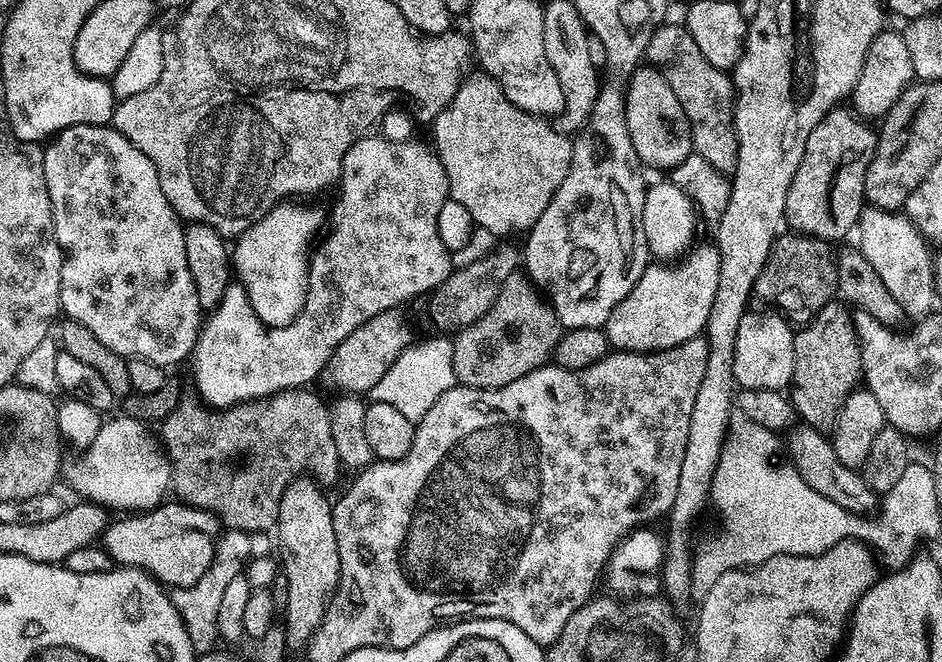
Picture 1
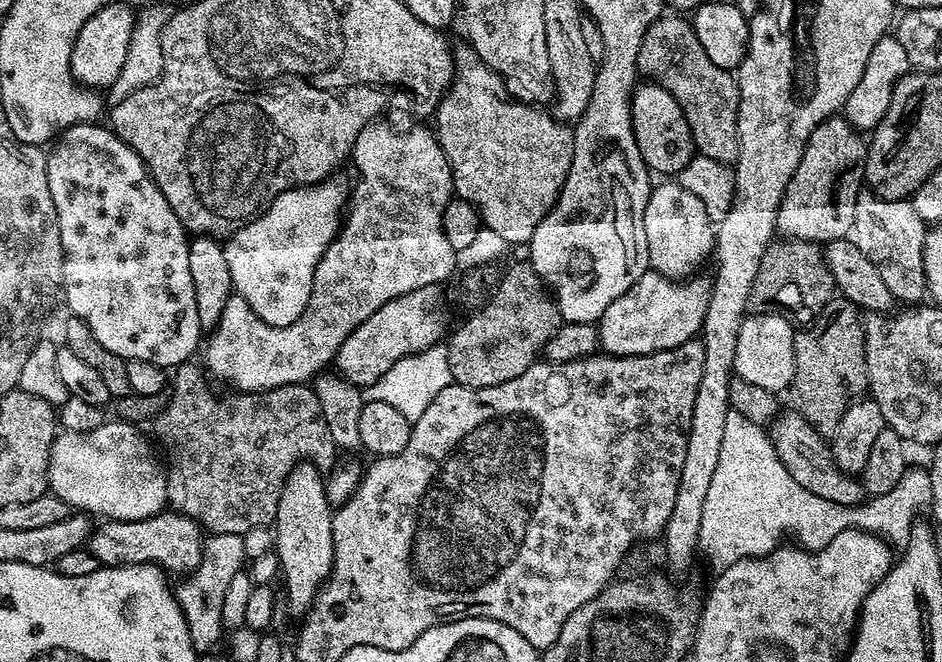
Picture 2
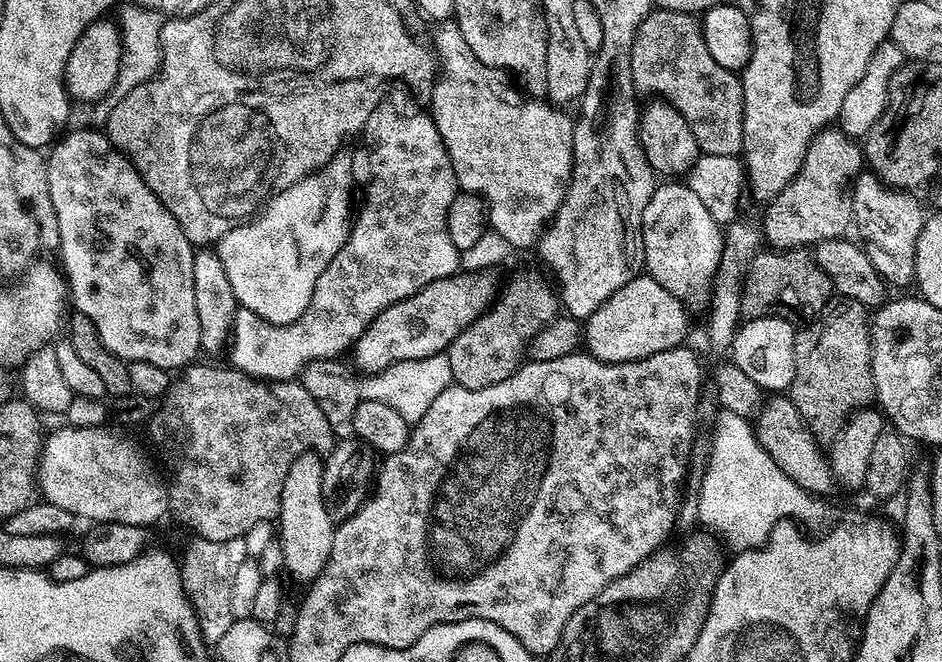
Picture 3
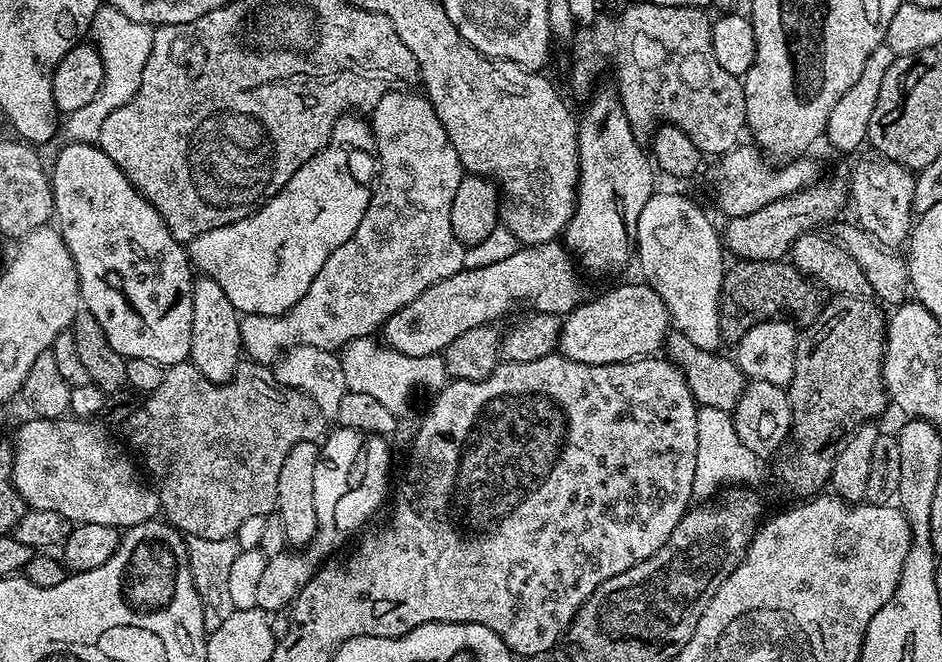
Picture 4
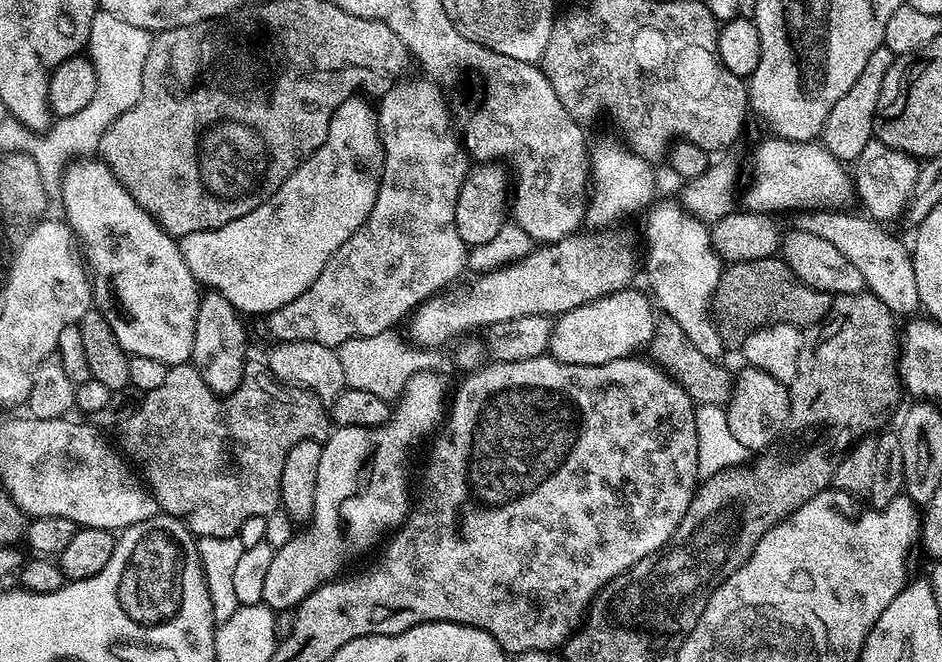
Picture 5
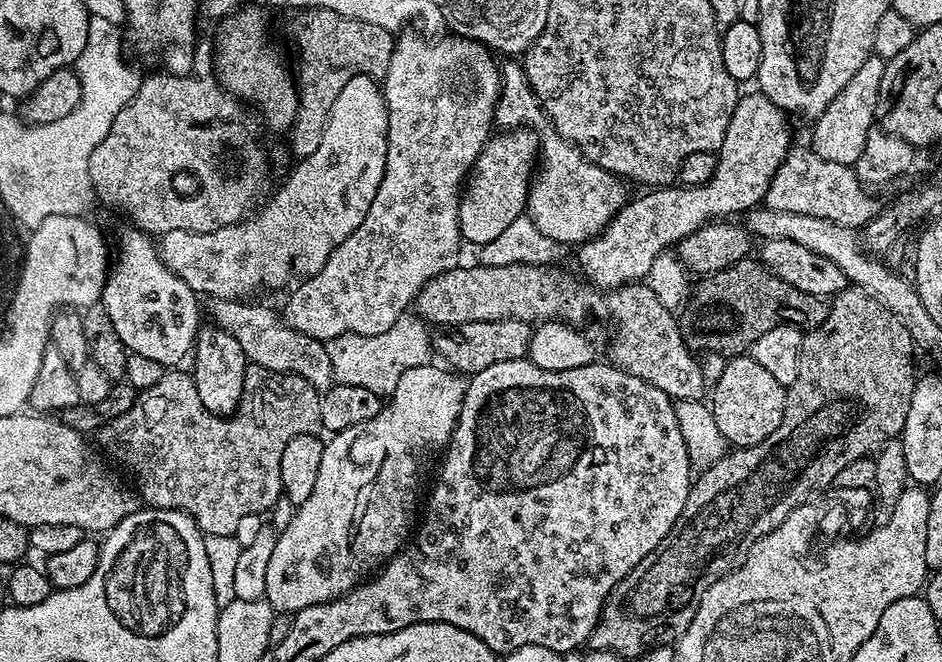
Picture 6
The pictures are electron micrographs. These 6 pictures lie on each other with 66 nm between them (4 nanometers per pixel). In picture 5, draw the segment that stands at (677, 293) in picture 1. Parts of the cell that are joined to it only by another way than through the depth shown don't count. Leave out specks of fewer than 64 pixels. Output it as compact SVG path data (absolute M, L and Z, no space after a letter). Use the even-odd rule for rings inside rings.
M629 286L569 312L561 312L555 317L548 342L552 359L563 364L605 364L639 353L636 351L651 341L658 326L658 316L652 313L653 301L643 294L636 286Z

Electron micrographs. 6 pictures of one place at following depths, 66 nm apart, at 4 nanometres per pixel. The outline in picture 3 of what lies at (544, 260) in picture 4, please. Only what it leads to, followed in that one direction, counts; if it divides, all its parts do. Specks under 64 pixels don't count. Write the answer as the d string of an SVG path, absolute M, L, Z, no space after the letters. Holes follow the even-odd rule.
M457 271L454 276L438 278L438 282L430 282L422 290L418 290L410 298L392 304L366 326L354 345L356 364L361 373L381 372L391 364L430 358L439 352L447 353L449 344L466 330L498 295L498 284L491 271L473 272Z

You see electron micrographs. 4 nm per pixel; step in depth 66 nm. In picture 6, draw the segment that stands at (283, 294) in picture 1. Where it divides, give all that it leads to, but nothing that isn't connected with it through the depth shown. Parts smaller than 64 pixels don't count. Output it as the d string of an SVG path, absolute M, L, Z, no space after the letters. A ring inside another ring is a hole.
M370 76L350 78L350 82L342 86L338 102L334 102L330 110L318 150L297 163L300 165L285 178L284 185L257 216L249 215L241 223L222 226L222 230L213 232L170 230L163 233L158 240L160 259L171 272L182 278L182 282L186 282L186 286L208 298L217 296L239 300L255 288L287 289L297 278L318 274L318 270L326 266L326 258L330 258L333 250L350 238L358 226L362 226L370 211L370 202L374 202L374 194L378 194L378 186L384 177L387 149L388 103L384 101L381 85Z

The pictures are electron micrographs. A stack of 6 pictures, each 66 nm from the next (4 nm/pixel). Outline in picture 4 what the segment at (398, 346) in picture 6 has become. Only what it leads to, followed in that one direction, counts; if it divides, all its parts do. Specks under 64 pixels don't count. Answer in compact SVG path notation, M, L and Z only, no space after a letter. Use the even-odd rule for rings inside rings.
M372 338L351 340L339 349L338 355L348 391L374 397L377 402L382 402L382 406L386 406L386 410L400 418L407 410L415 388L439 390L449 383L450 377L444 365L443 355L411 356L395 352L393 348L381 346L379 343L376 345L374 341Z

